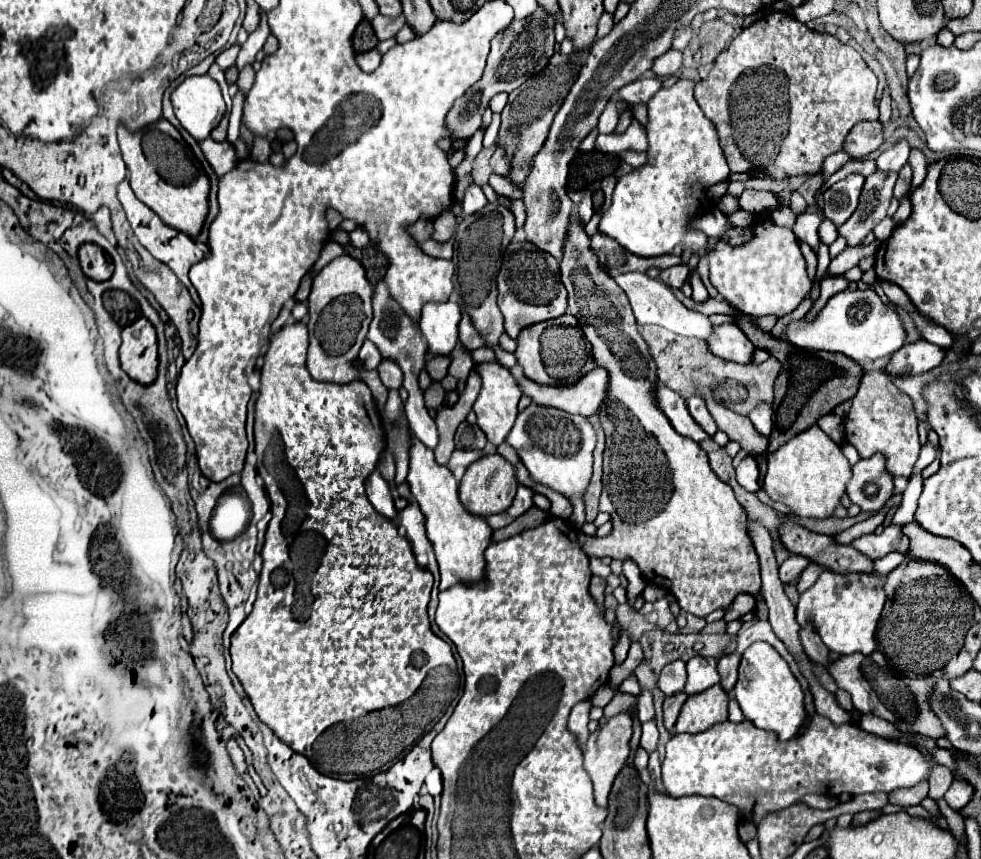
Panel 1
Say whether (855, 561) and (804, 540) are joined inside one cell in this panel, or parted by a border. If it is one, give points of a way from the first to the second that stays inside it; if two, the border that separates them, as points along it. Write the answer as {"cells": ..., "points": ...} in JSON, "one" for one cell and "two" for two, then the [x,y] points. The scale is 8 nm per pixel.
{"cells":"one","points":[[854,556],[825,556]]}

